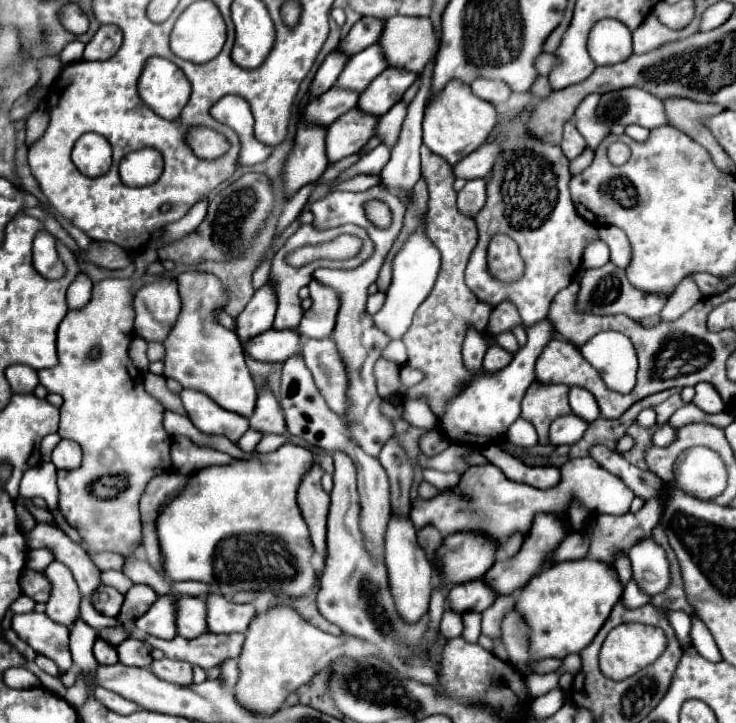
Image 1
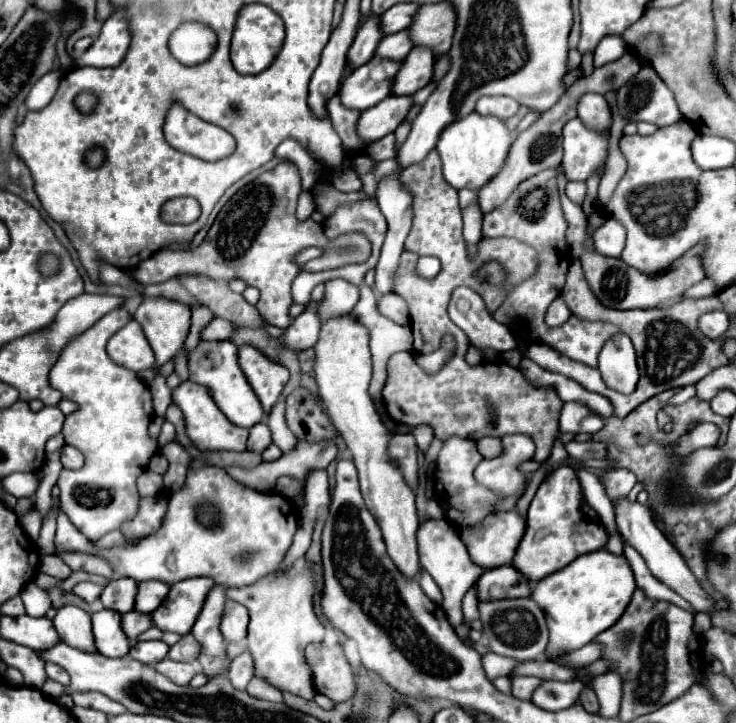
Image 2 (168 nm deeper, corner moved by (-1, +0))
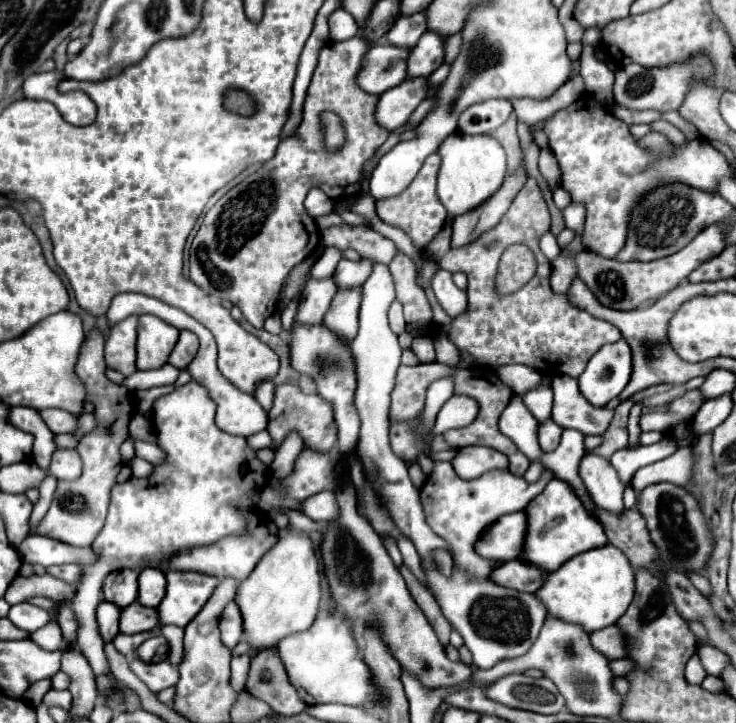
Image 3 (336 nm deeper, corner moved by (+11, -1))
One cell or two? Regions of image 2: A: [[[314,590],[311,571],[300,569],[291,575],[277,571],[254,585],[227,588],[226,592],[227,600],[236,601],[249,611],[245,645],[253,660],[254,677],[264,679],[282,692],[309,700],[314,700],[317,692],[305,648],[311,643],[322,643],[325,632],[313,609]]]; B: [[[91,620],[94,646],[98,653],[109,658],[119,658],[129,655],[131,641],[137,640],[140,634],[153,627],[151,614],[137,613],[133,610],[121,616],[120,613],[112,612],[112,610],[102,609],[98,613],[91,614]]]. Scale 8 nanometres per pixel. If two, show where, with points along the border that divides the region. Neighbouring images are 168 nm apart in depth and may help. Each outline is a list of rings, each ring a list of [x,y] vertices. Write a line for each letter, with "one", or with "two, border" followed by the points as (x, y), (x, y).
A: one
B: two, border (121, 616), (121, 629), (130, 641)

